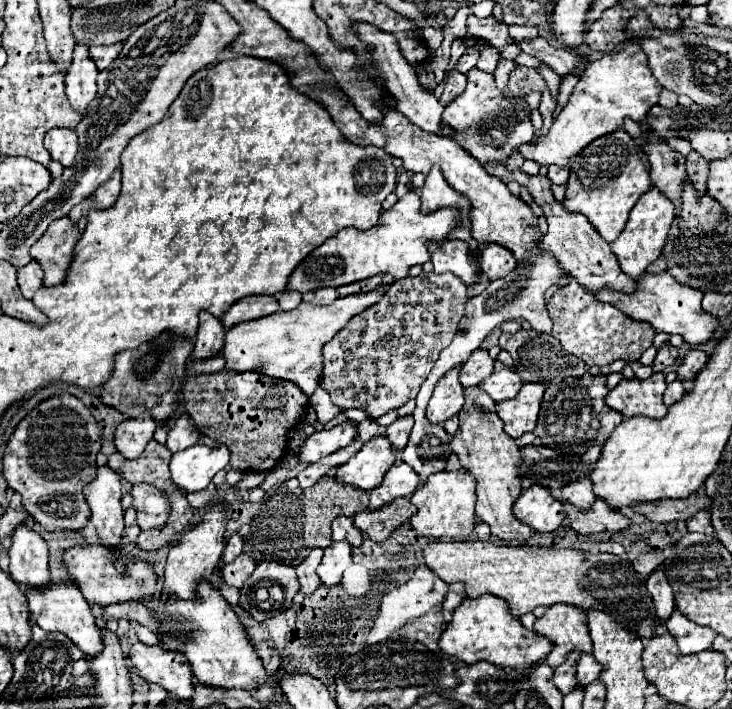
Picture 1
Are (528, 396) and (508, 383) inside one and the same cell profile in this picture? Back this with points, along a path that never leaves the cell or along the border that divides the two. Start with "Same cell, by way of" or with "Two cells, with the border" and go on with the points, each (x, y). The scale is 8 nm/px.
Two cells, with the border (497, 403), (502, 402), (502, 400), (511, 400), (512, 398), (515, 398), (523, 385)

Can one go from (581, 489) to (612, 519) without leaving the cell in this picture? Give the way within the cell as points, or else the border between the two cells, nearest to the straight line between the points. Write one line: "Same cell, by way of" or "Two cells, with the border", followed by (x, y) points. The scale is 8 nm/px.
Two cells, with the border (565, 503), (569, 502), (570, 504), (572, 504), (573, 507), (585, 510), (591, 508), (595, 504), (597, 497)

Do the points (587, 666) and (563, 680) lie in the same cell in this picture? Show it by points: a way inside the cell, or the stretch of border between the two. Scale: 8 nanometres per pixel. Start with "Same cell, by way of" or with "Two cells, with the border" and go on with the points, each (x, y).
Two cells, with the border (578, 686), (575, 673), (576, 664), (581, 653)

